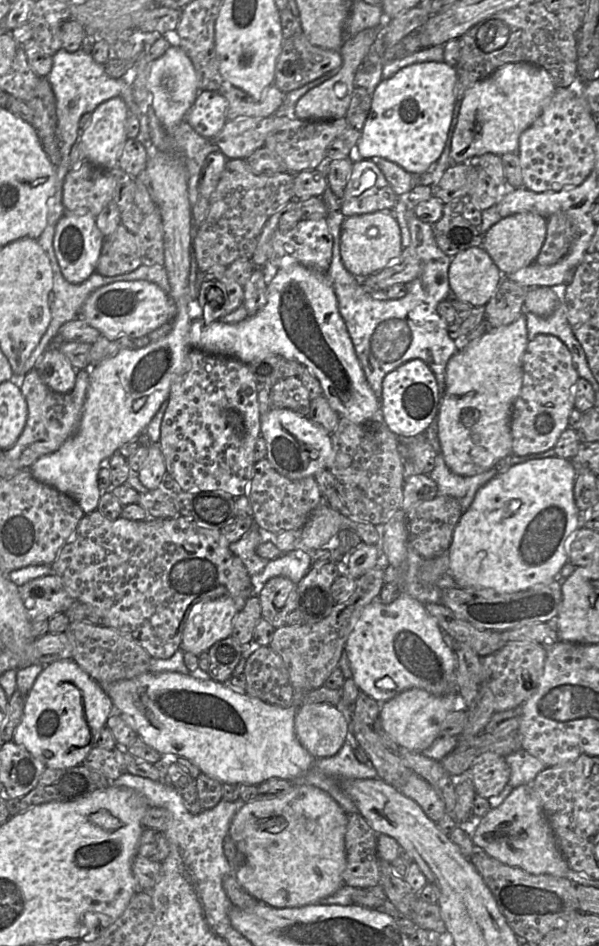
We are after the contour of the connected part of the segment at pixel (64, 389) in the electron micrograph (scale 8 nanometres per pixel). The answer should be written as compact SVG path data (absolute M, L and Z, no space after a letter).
M49 347L34 368L51 390L57 393L68 393L73 390L77 370L59 349Z

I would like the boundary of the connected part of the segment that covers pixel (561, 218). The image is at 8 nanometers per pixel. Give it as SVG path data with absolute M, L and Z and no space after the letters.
M563 212L546 218L546 225L546 238L535 262L549 266L557 263L569 252L576 238L576 227L572 219Z

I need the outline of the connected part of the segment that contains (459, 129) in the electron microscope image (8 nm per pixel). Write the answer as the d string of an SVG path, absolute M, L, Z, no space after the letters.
M524 62L505 64L489 77L475 83L467 90L462 101L451 144L450 158L452 164L469 163L470 158L480 157L485 153L502 156L506 153L517 152L521 134L540 116L555 91L556 86L547 70Z

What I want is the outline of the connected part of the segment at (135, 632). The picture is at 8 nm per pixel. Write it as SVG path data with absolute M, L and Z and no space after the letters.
M99 510L85 514L80 520L73 536L59 552L57 559L51 564L54 574L58 575L63 581L69 594L76 600L89 604L95 608L102 618L102 625L114 628L136 640L152 658L169 659L180 648L182 634L188 621L191 611L190 605L196 600L208 601L220 597L231 597L239 610L246 601L254 595L252 577L249 575L245 565L239 557L234 555L229 545L220 533L220 529L203 526L192 518L178 515L175 518L147 518L145 520L129 520L119 517L111 520L105 517Z

